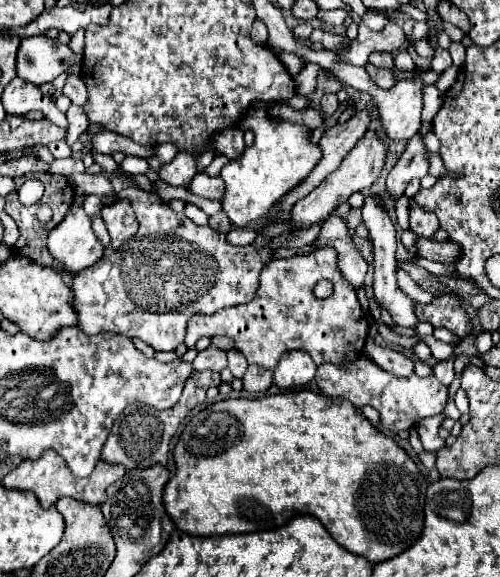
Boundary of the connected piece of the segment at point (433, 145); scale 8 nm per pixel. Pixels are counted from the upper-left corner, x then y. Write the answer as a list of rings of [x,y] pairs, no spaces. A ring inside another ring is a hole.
[[[423,122],[419,134],[423,134],[423,142],[425,142],[425,148],[427,148],[429,152],[437,152],[437,150],[439,150],[439,140],[437,140],[437,136],[433,134],[429,122]]]

